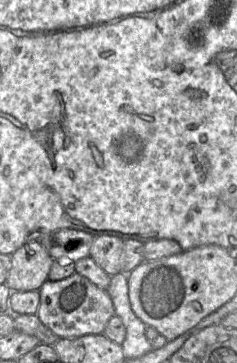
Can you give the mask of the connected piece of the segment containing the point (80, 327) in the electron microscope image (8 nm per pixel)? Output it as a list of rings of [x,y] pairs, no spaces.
[[[78,273],[59,281],[46,280],[39,289],[40,302],[36,315],[59,339],[103,334],[109,319],[115,315],[113,302],[103,290]]]

